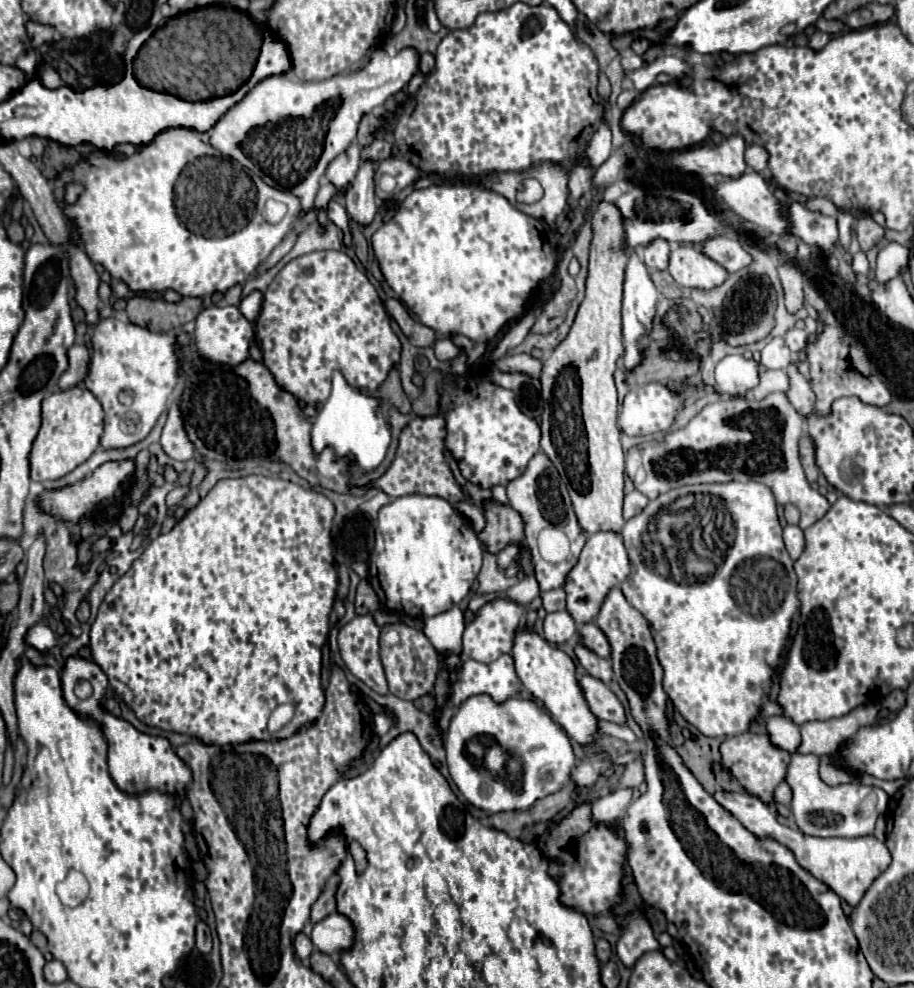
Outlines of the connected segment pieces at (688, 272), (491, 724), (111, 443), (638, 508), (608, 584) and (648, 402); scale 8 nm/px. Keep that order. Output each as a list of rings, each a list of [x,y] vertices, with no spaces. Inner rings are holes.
[[[680,244],[672,248],[668,272],[680,286],[702,290],[710,290],[722,284],[728,276],[728,272],[720,264],[704,256],[694,244]]]
[[[470,696],[450,720],[444,748],[450,776],[464,798],[488,814],[528,810],[538,798],[570,782],[576,760],[566,732],[534,700],[522,696],[502,704],[490,696]],[[548,772],[552,780],[544,780]]]
[[[116,318],[100,320],[92,332],[92,360],[84,386],[96,396],[104,408],[104,434],[100,440],[102,448],[124,448],[140,442],[148,436],[158,416],[166,408],[166,400],[172,394],[178,380],[178,356],[176,338],[172,332],[150,332],[132,322],[122,322]]]
[[[632,490],[630,494],[624,496],[624,518],[632,518],[636,514],[640,514],[648,504],[648,498],[642,496],[638,490]]]
[[[614,532],[590,534],[582,548],[580,560],[570,570],[570,576],[566,576],[566,584],[564,584],[566,610],[574,618],[574,622],[580,626],[594,620],[606,600],[606,594],[614,586],[622,584],[622,580],[626,580],[628,574],[630,574],[630,562],[628,562],[628,554],[622,544],[622,538]]]
[[[650,382],[646,386],[634,388],[624,396],[622,410],[618,414],[618,424],[622,432],[628,436],[644,436],[658,430],[668,430],[674,424],[678,410],[682,408],[684,398],[686,398],[684,392],[672,392],[666,386],[666,382]]]

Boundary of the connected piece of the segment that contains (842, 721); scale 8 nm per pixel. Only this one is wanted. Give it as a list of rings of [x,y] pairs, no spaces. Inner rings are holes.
[[[864,704],[862,708],[854,708],[854,712],[834,718],[834,720],[812,720],[810,724],[800,724],[802,744],[798,746],[798,754],[834,754],[858,728],[872,724],[876,720],[876,714],[880,710],[880,704]]]

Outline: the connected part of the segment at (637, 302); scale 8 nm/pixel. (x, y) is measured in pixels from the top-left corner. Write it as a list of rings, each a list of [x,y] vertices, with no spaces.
[[[636,252],[630,254],[626,264],[626,280],[624,280],[624,302],[622,302],[622,330],[624,330],[624,370],[632,370],[642,360],[642,350],[638,350],[636,340],[644,338],[652,326],[654,310],[656,310],[658,290],[648,274],[646,264],[638,258]]]

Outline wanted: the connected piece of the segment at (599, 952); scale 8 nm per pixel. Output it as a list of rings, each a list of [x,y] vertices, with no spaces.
[[[596,940],[596,956],[600,960],[600,964],[606,964],[612,956],[612,946],[608,944],[608,940]]]

